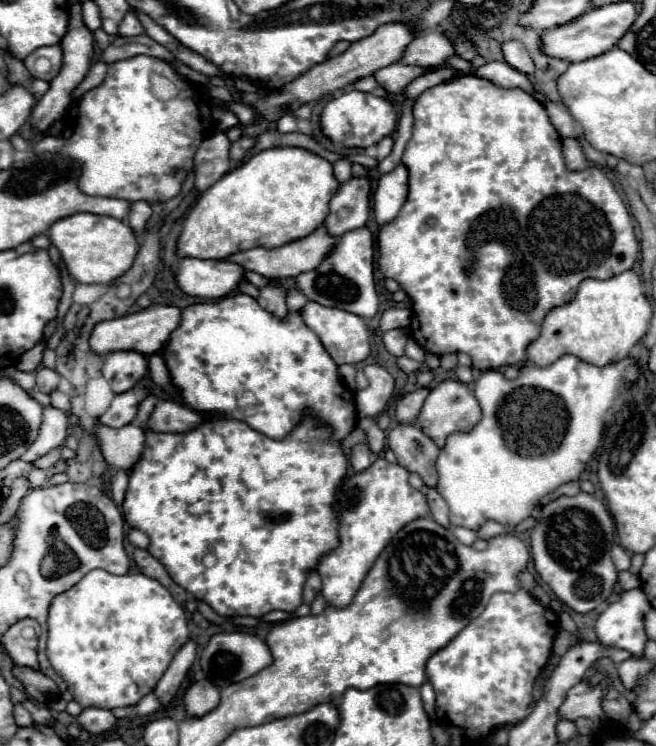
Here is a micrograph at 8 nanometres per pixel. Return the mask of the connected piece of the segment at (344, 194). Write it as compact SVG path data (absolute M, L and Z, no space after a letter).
M369 175L351 177L341 183L331 197L331 213L325 219L325 227L333 237L341 237L351 229L359 229L369 219L369 201L371 201L371 183Z

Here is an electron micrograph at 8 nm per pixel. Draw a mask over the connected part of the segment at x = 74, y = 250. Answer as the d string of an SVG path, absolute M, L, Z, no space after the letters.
M77 213L57 221L49 229L49 237L77 283L109 283L121 277L133 265L139 251L139 241L127 223L91 213Z

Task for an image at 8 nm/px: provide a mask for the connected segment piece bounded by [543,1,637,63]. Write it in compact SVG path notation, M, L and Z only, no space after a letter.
M619 1L619 3L597 7L567 25L547 29L543 33L543 51L551 57L565 59L569 63L597 57L597 55L605 53L607 49L613 49L617 45L617 41L625 35L625 31L633 25L635 19L637 19L637 9L629 1Z

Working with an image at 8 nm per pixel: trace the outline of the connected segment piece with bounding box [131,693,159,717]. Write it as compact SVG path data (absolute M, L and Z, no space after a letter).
M149 693L147 697L143 697L143 701L139 701L139 705L135 705L135 713L133 715L143 715L143 717L149 717L153 715L155 711L159 711L159 701L155 701L155 695Z

